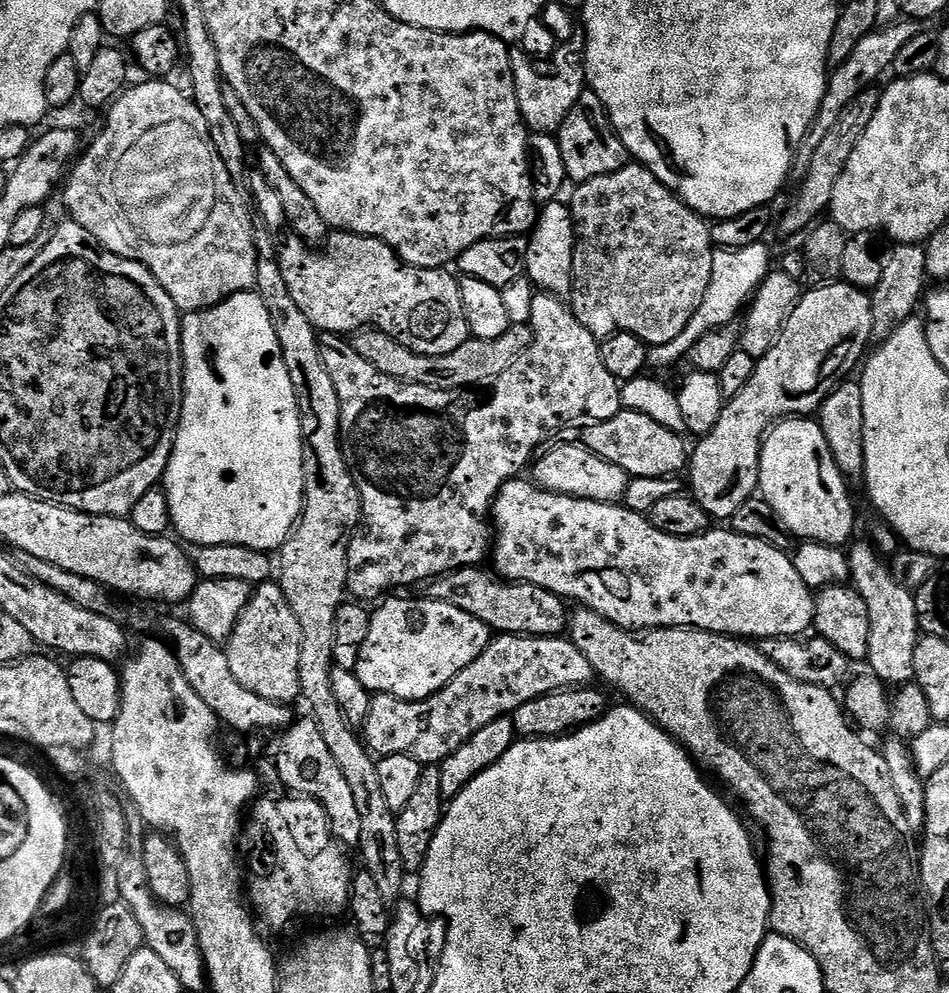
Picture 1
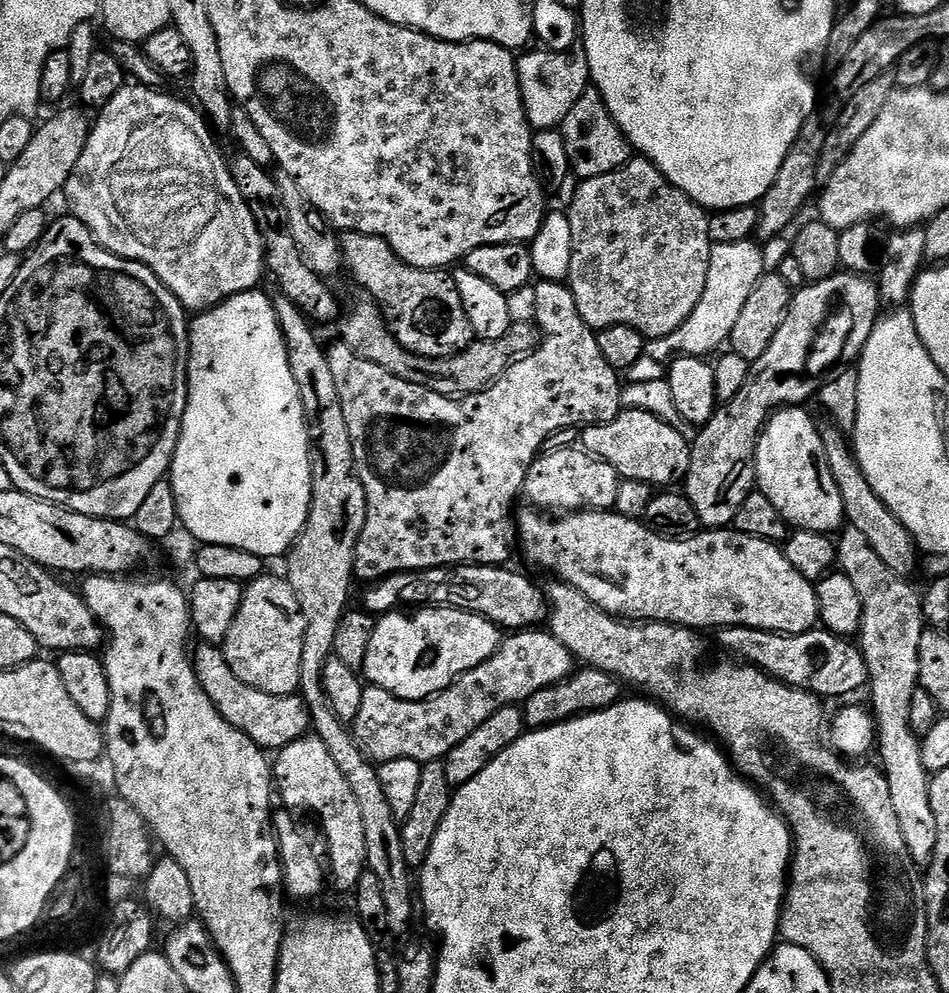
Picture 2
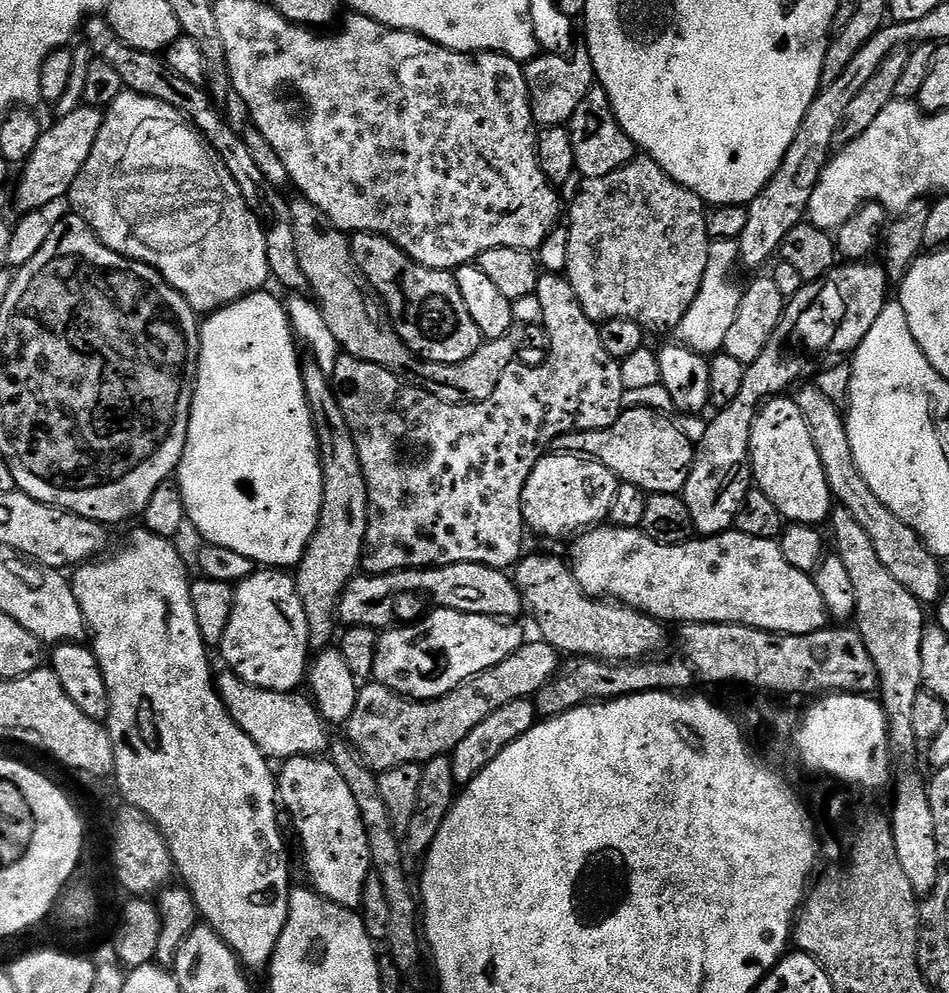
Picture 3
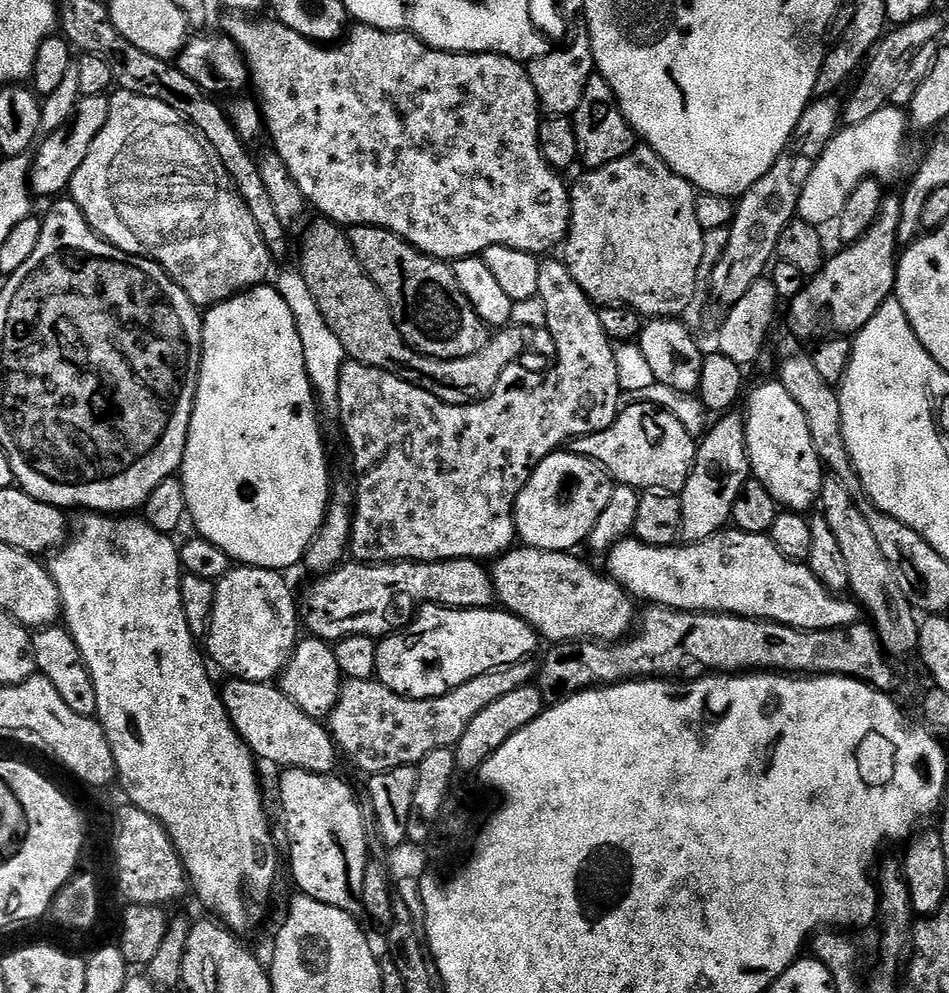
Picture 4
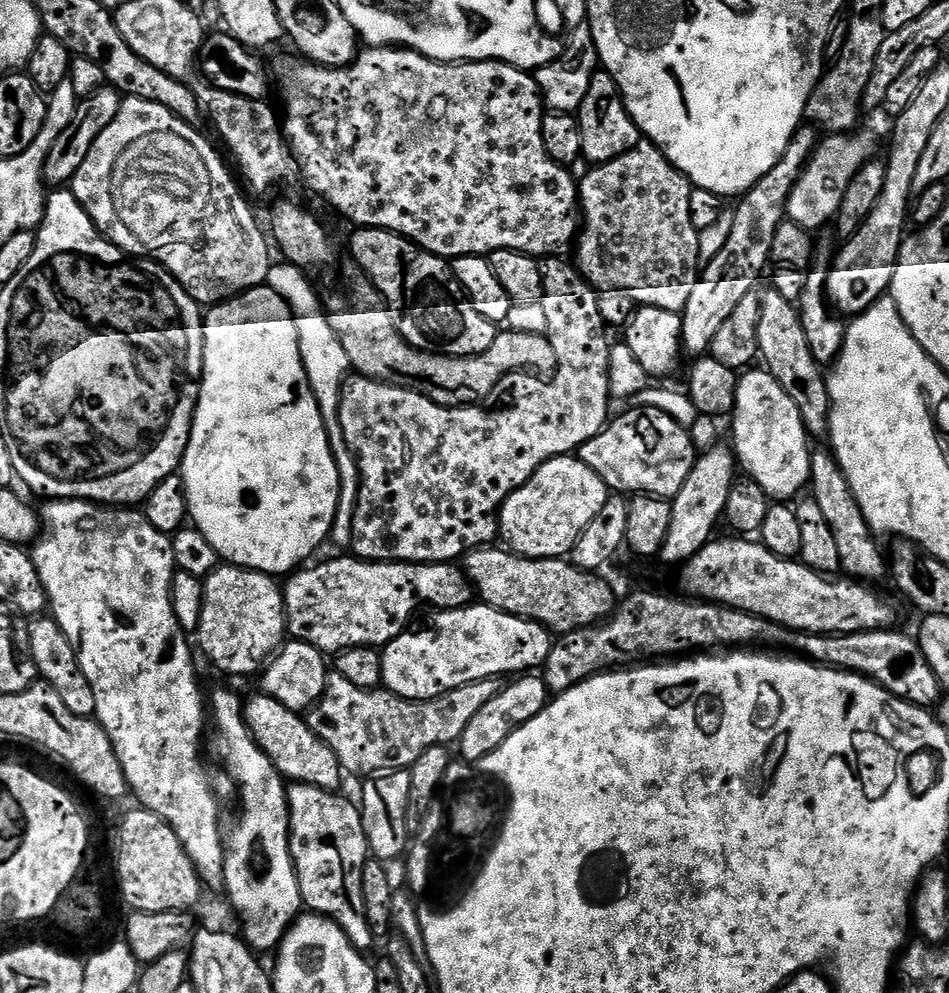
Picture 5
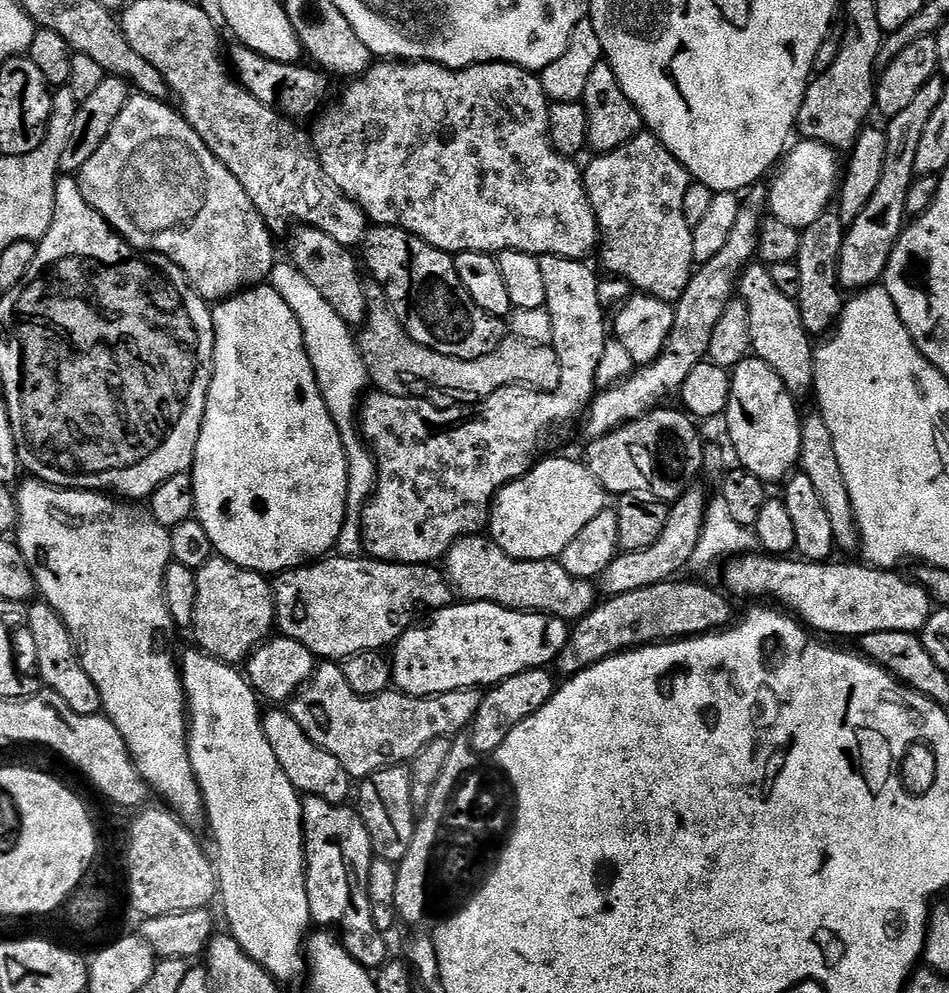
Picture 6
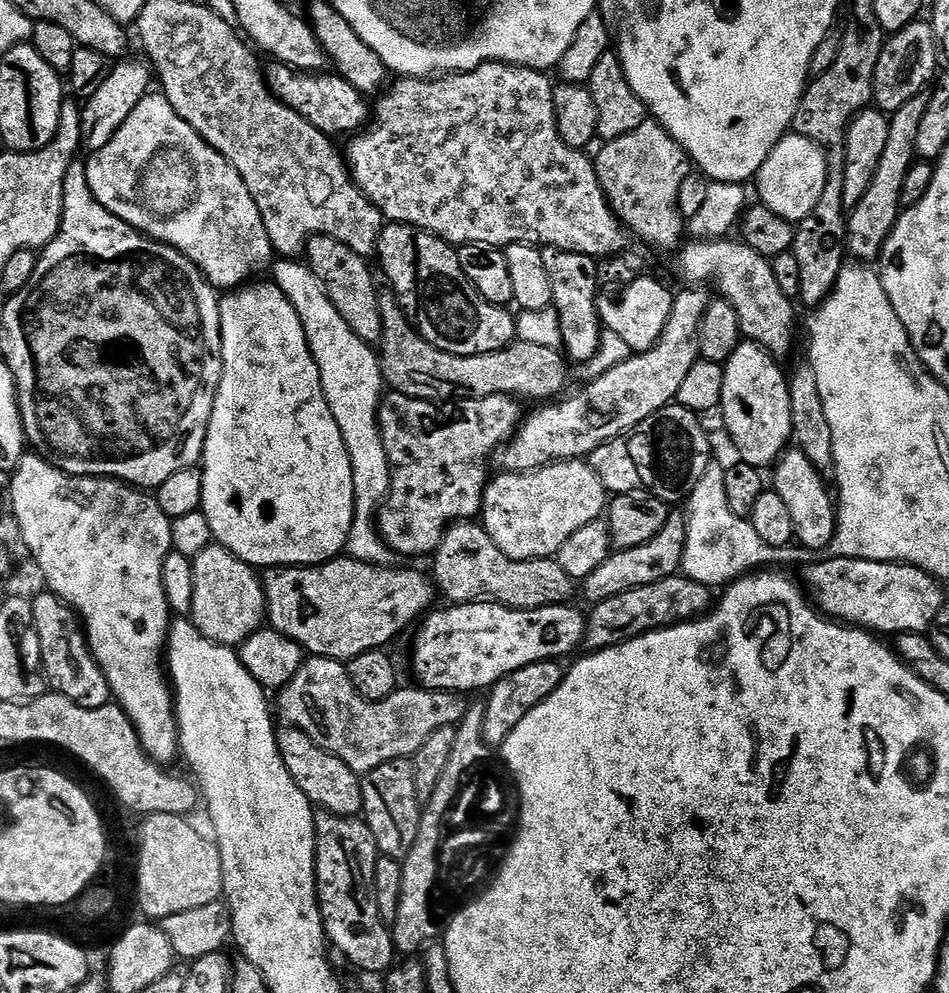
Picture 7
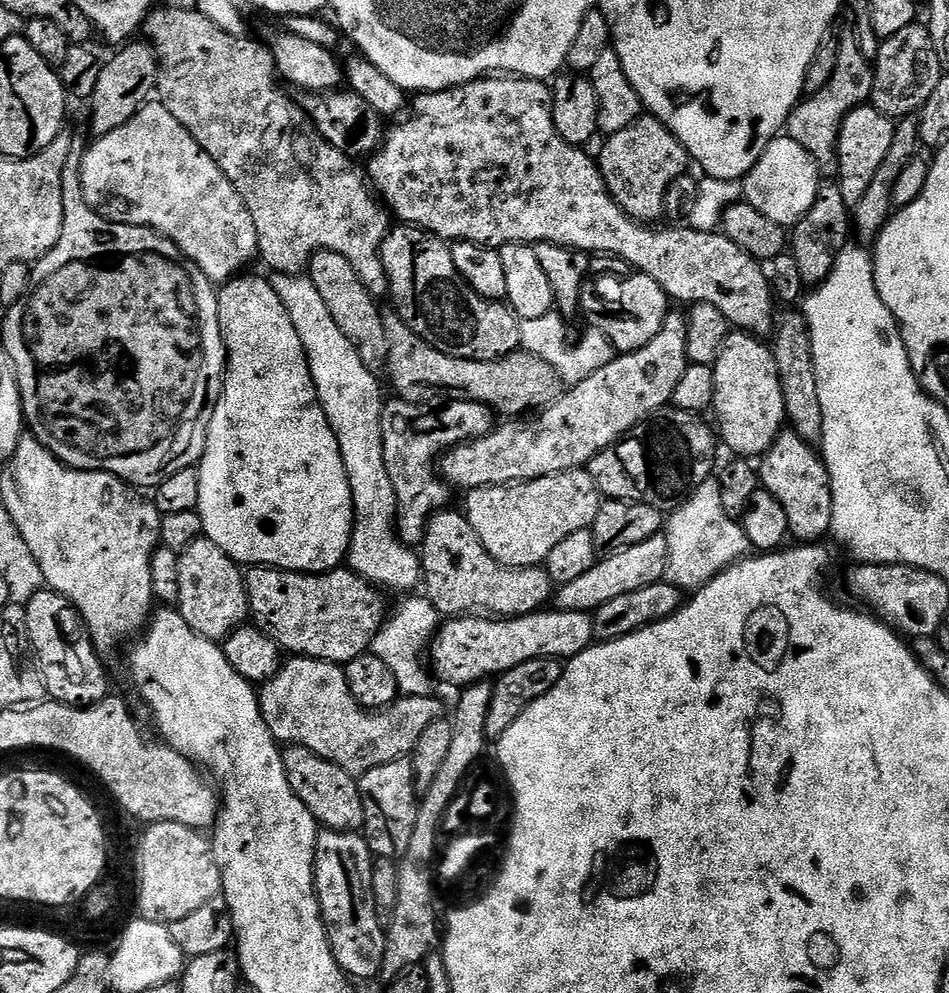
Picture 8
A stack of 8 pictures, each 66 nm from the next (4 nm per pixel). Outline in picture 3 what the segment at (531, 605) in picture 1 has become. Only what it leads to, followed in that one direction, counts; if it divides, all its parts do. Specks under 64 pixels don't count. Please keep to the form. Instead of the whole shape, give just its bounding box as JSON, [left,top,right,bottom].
[338,564,525,630]

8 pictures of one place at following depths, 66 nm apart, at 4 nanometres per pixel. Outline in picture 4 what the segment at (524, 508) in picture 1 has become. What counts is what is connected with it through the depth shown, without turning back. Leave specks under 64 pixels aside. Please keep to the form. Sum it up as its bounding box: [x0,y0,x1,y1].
[606,527,862,632]

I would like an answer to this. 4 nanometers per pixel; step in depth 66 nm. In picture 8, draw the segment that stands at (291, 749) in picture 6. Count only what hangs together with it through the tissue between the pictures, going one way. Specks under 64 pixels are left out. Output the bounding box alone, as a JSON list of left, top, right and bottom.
[283,746,364,831]

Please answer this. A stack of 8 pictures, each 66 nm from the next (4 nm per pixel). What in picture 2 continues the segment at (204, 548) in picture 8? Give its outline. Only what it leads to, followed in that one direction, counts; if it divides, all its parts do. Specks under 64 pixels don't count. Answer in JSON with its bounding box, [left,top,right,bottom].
[223,574,306,696]

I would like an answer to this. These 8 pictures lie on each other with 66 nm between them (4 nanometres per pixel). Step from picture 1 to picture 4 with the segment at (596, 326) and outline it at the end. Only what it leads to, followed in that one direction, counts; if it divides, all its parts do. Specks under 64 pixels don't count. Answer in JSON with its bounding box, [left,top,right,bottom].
[562,146,705,318]

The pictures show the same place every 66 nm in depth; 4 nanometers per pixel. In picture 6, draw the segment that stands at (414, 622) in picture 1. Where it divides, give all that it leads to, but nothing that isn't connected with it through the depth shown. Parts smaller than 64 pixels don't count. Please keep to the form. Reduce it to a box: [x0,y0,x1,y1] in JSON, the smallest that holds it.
[390,600,569,696]

